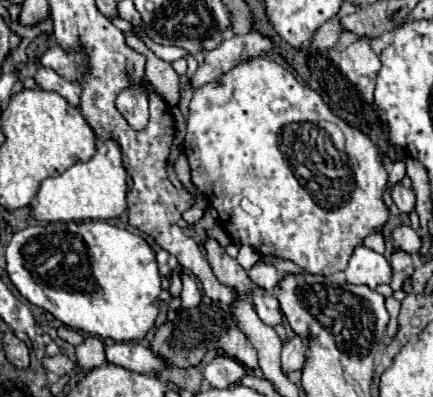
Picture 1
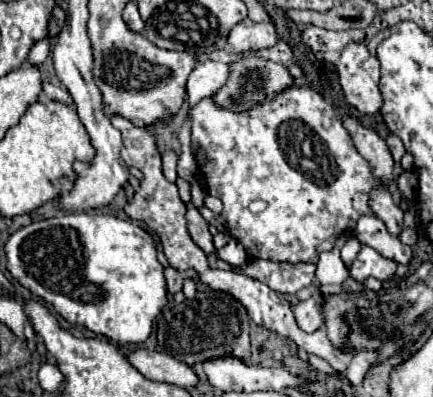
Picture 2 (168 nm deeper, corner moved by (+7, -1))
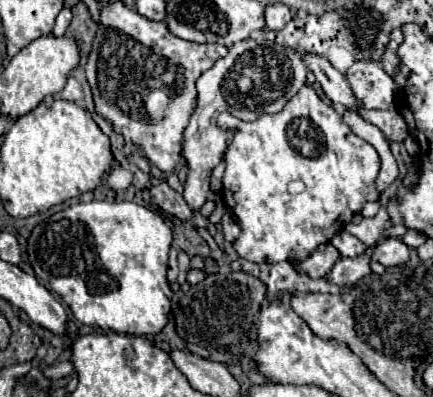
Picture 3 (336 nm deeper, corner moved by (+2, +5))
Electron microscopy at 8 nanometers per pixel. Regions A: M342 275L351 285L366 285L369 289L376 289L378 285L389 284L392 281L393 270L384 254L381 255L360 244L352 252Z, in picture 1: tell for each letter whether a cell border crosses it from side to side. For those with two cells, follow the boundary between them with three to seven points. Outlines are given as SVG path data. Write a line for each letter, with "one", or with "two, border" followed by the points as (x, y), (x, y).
A: one

